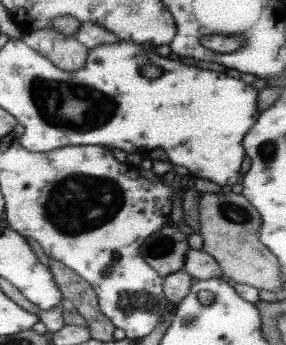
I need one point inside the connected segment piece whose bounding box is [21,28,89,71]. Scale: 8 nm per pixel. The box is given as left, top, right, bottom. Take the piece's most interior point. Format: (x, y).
(64, 51)

